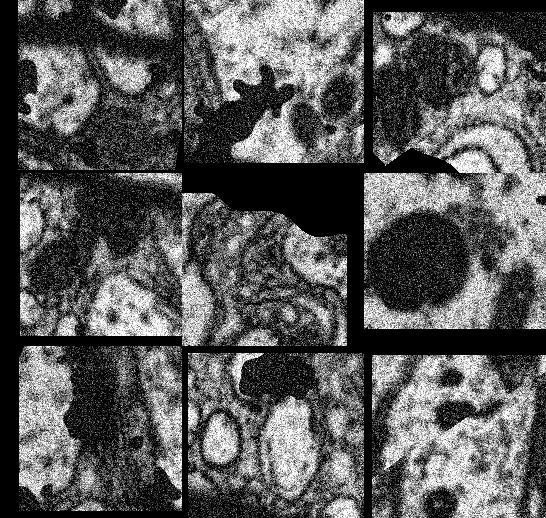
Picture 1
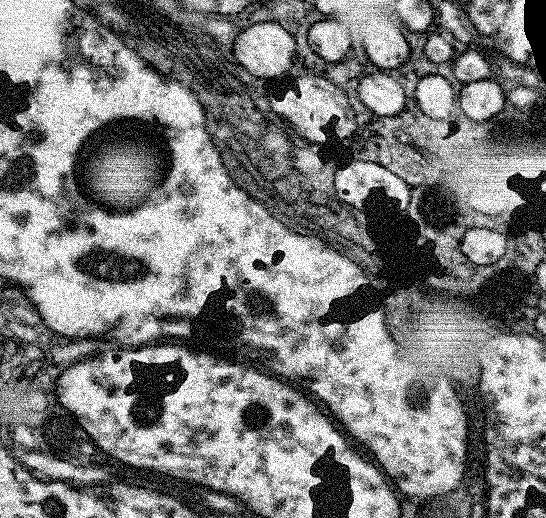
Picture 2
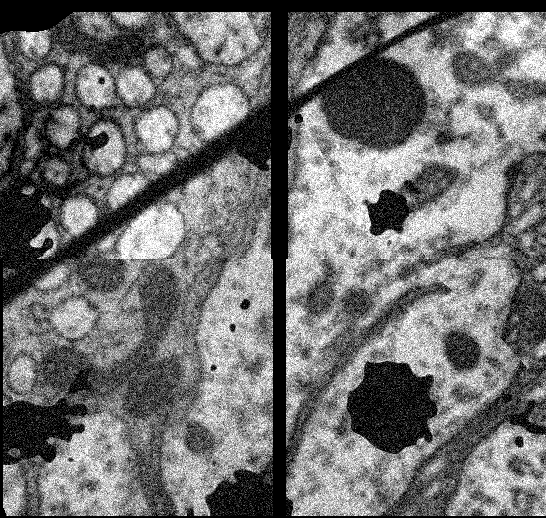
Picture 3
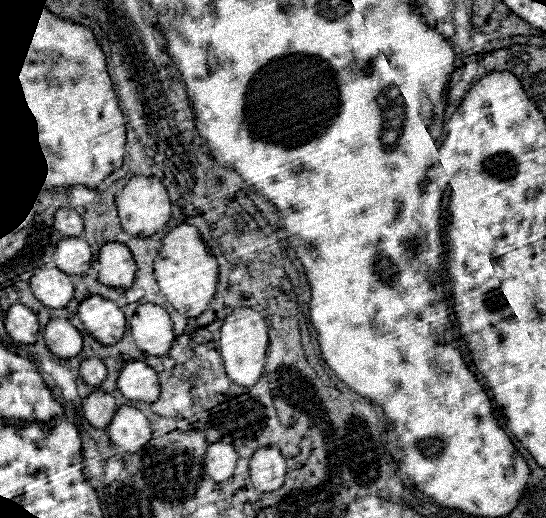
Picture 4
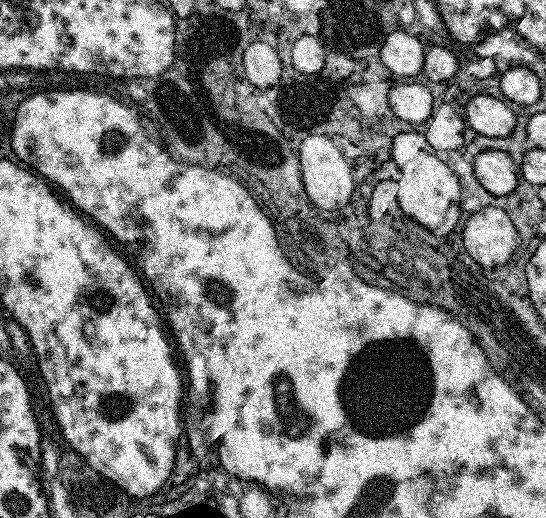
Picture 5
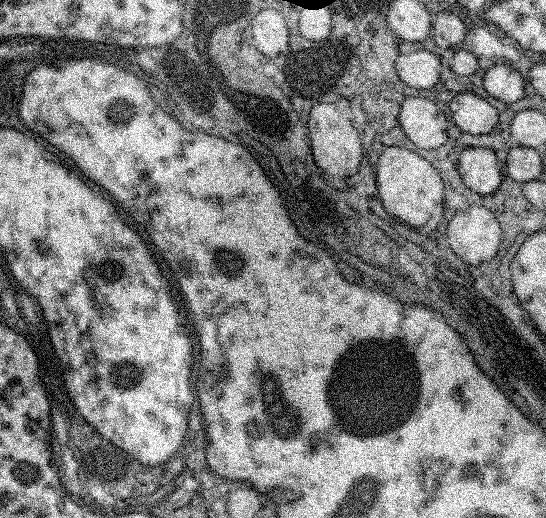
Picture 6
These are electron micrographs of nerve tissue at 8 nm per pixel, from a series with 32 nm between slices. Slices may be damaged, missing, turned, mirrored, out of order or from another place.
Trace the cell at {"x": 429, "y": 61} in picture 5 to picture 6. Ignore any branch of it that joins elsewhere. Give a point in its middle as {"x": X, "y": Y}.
{"x": 448, "y": 32}

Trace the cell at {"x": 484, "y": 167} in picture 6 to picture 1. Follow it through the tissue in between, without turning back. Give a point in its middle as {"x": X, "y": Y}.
{"x": 219, "y": 440}

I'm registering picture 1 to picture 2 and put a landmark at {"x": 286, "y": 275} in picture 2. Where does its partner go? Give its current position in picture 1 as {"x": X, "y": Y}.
{"x": 267, "y": 138}

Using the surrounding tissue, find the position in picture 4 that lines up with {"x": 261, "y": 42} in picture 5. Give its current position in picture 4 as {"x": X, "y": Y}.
{"x": 261, "y": 490}

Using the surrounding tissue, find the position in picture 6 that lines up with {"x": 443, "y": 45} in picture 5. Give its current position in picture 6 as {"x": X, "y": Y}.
{"x": 451, "y": 11}

